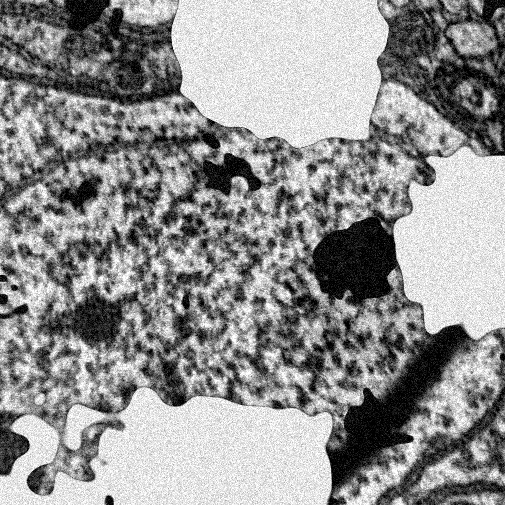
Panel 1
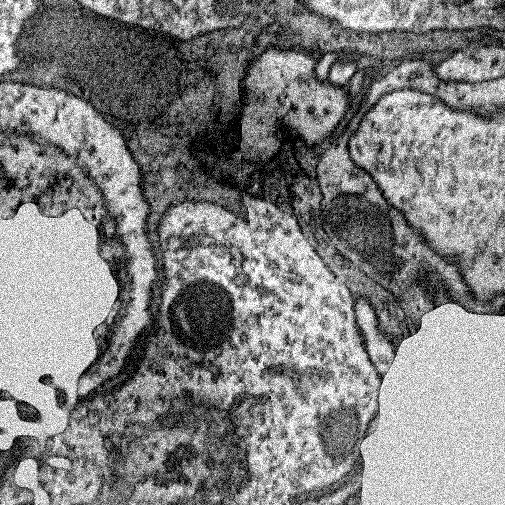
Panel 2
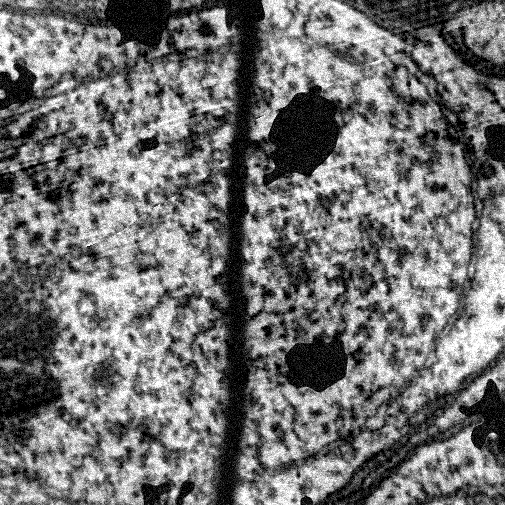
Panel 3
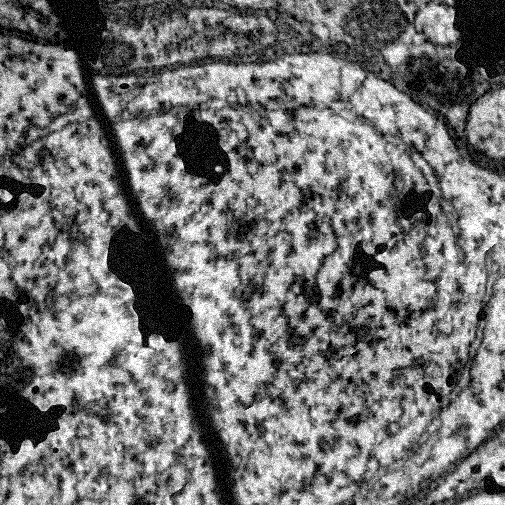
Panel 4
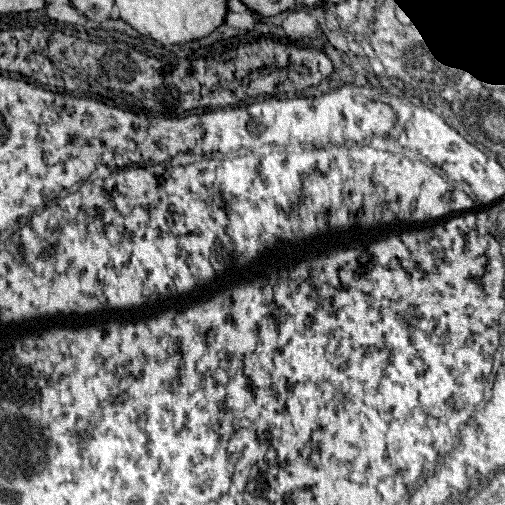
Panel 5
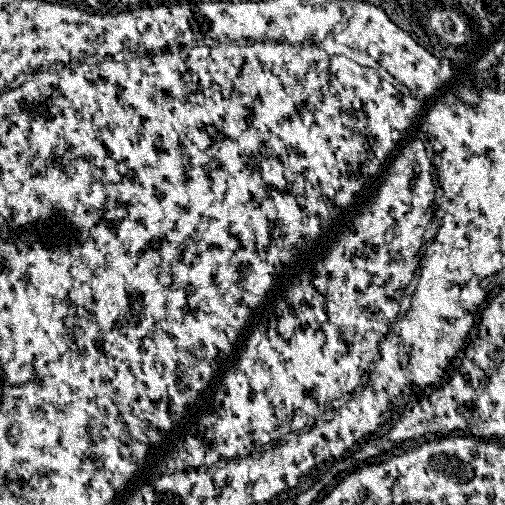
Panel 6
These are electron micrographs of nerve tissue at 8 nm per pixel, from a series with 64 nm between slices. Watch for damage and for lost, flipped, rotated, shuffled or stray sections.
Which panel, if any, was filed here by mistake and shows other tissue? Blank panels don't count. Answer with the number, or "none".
2

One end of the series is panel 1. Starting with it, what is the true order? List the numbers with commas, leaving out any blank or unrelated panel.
1, 6, 5, 3, 4

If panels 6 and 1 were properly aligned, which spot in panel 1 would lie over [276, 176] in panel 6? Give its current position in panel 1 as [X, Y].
[304, 252]

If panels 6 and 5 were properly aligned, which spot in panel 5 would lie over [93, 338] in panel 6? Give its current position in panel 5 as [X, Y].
[138, 398]

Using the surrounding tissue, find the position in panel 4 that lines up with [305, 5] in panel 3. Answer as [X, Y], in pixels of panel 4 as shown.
[348, 79]

